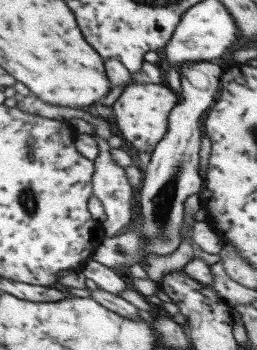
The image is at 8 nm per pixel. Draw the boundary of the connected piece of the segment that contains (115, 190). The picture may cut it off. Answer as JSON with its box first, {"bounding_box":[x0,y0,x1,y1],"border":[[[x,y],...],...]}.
{"bounding_box":[90,133,134,239],"border":[[[95,133],[90,135],[96,141],[98,157],[94,159],[91,175],[91,195],[102,204],[105,220],[101,222],[106,239],[118,235],[124,225],[134,219],[130,212],[132,186],[129,185],[125,171],[118,167],[110,157],[108,142]]]}

